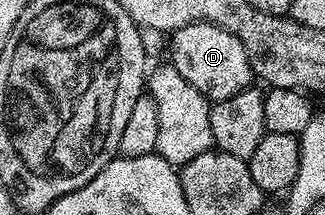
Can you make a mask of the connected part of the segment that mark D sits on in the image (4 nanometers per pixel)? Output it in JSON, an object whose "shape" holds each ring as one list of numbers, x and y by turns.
{"shape":[[191,23,171,32,170,39,171,65,207,100,234,97,234,93,245,91,253,82,252,66,246,57,246,49,242,49,242,41,226,33,226,29,212,23]]}

